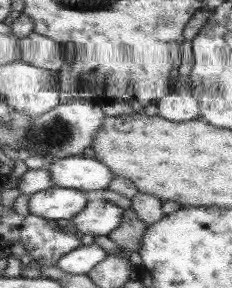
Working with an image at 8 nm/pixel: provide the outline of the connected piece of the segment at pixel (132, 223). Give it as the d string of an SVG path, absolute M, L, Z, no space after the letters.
M133 208L124 210L124 219L120 227L112 231L108 237L123 251L139 252L148 224L142 221Z

